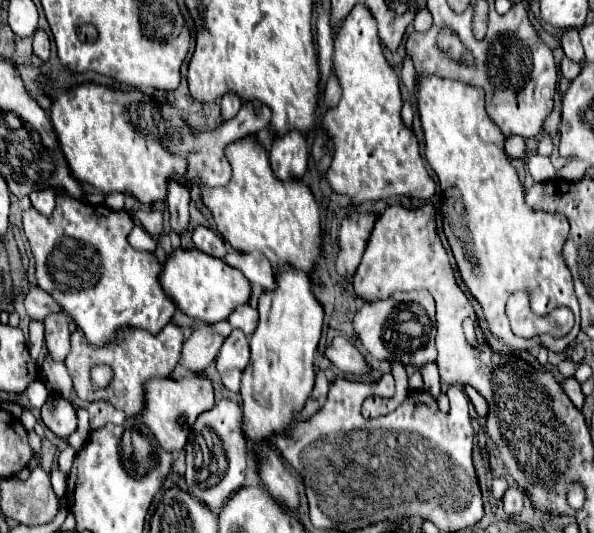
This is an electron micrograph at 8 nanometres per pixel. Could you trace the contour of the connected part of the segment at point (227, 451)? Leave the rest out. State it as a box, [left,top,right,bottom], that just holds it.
[185,399,249,509]

